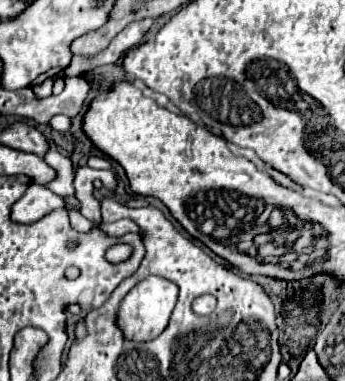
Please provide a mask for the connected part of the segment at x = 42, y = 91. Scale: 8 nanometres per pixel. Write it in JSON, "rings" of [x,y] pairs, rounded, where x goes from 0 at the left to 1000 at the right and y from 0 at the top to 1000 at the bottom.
{"rings":[[[174,189],[168,199],[157,199],[157,205],[139,205],[133,215],[110,220],[110,226],[99,231],[104,252],[110,252],[110,257],[133,257],[133,252],[145,252],[145,247],[151,247],[151,220],[157,220],[168,205],[186,205],[186,199],[191,199],[191,194],[186,194],[186,189]]]}

